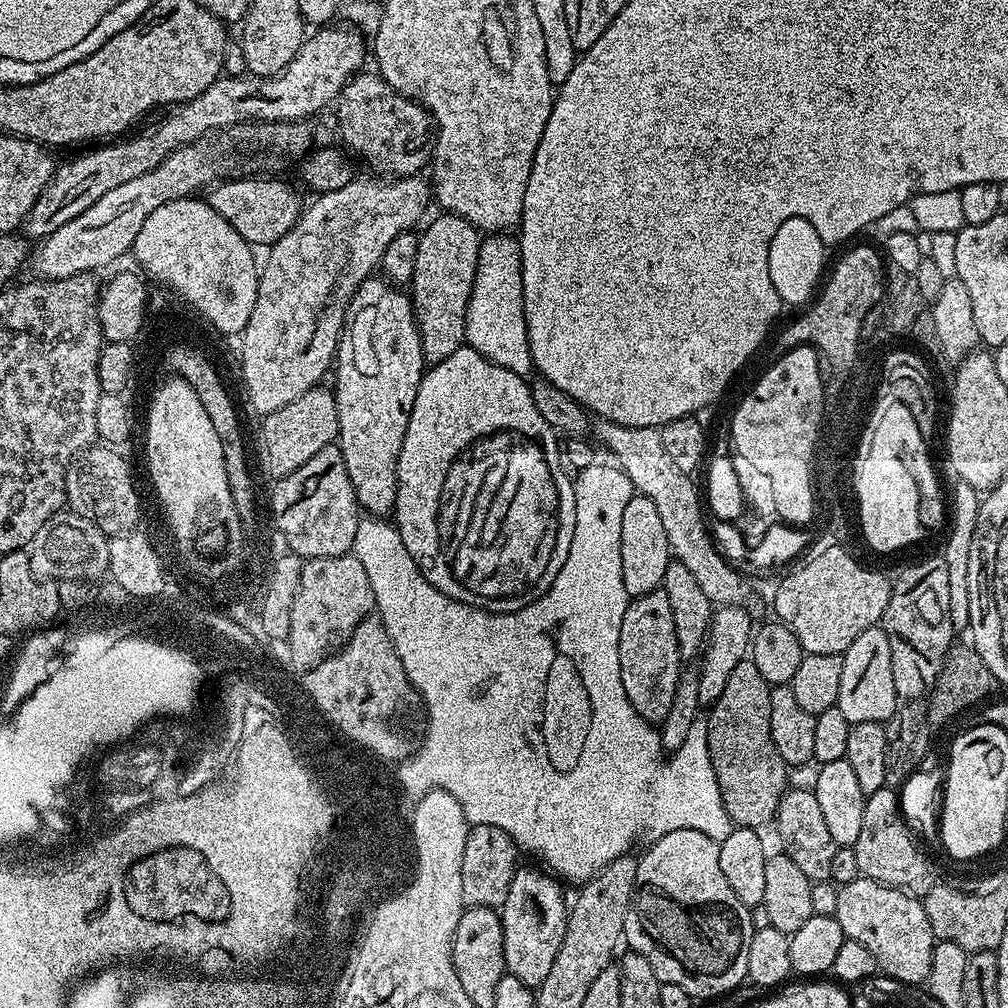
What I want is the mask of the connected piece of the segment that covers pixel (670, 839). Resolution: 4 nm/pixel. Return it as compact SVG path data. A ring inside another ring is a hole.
M674 830L670 834L660 836L647 845L648 853L639 857L636 866L636 889L632 895L632 901L626 914L624 923L624 940L631 951L642 954L650 966L654 966L654 974L660 980L661 984L673 984L682 986L693 998L700 996L720 996L731 993L740 985L743 985L748 979L746 970L746 957L750 954L750 938L752 937L753 928L751 924L751 914L749 908L742 902L738 902L738 894L730 890L729 884L726 883L726 877L722 875L722 865L718 862L718 850L720 849L717 841L706 838L706 834L698 834L698 830Z

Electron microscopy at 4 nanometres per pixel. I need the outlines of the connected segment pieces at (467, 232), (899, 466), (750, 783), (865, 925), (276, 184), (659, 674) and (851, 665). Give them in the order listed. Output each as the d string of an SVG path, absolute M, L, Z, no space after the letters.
M439 214L432 221L423 225L424 233L418 236L418 258L414 262L414 274L410 281L410 299L416 315L416 325L420 331L422 354L425 365L431 366L442 362L454 350L465 347L464 331L466 330L466 310L474 290L474 278L478 266L481 233L466 218L451 214Z
M893 400L883 405L874 424L868 424L867 428L869 432L865 433L857 464L864 526L868 533L863 543L876 552L896 552L918 543L920 535L926 532L918 516L921 488L912 488L912 476L904 472L904 468L908 468L908 464L904 464L904 452L920 448L923 438L910 410Z
M750 658L738 662L730 674L730 682L726 682L726 690L722 690L722 698L711 705L712 713L706 716L708 726L708 749L710 762L714 766L714 776L718 778L720 792L724 796L724 805L730 814L733 825L742 828L763 829L763 824L771 825L776 818L780 799L789 787L789 765L782 762L782 754L778 754L778 746L774 746L774 738L770 734L770 694L772 688L762 678L758 666Z
M863 878L839 885L838 889L835 917L845 937L862 942L874 954L876 967L883 975L906 986L923 985L930 974L930 958L937 942L923 903L917 897Z
M236 178L221 181L210 188L206 194L208 205L226 218L249 244L258 248L271 247L295 226L303 212L304 202L294 187L280 180Z
M662 590L635 597L622 618L622 634L618 634L618 662L622 666L622 686L630 706L646 723L659 726L670 714L674 690L680 681L682 661L678 638L674 638L674 613Z
M883 627L862 630L842 655L842 683L836 708L842 710L848 724L884 724L898 712L898 697L894 690L894 670L890 670L890 642L886 642Z

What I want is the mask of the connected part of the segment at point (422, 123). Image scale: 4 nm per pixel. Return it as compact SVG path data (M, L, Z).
M368 71L357 72L340 92L334 104L336 116L340 119L340 136L344 139L343 147L357 157L360 155L376 171L373 173L384 178L415 176L423 173L423 168L425 171L430 160L428 147L434 136L434 121L428 109L424 105L416 103L415 100L409 100L408 97L395 92L375 71Z

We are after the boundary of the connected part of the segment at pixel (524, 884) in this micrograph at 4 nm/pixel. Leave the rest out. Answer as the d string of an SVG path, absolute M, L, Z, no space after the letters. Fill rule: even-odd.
M517 867L510 882L510 894L506 894L504 907L499 909L507 975L518 978L518 982L533 990L539 989L540 984L546 982L546 974L550 974L554 958L558 958L562 938L566 938L570 907L569 901L564 901L561 881L555 875L544 872L536 868Z

